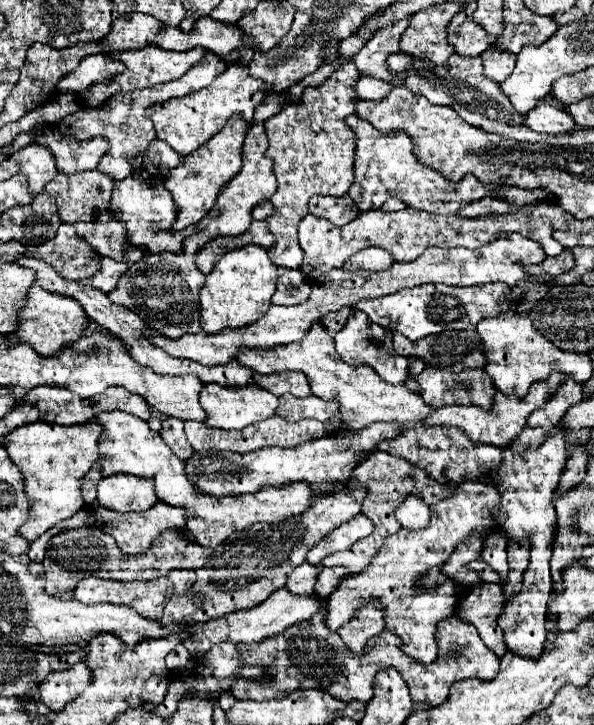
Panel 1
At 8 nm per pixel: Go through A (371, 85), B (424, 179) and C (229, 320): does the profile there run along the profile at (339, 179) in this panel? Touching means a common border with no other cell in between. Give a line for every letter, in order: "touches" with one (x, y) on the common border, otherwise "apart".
A: touches (354, 86)
B: touches (355, 149)
C: touches (271, 260)

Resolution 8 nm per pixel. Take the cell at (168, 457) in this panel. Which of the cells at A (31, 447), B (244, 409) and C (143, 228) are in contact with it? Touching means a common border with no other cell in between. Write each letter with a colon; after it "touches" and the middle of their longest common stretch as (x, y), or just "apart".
A: touches (98, 443)
B: apart
C: apart

